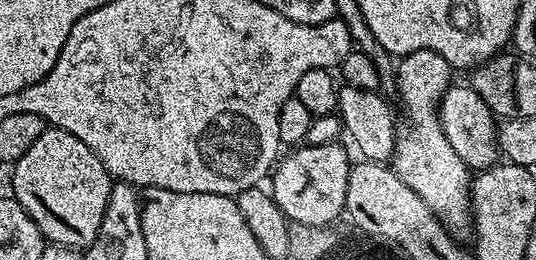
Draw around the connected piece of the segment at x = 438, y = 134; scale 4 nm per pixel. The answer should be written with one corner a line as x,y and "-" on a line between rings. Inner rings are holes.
419,49
410,55
400,56
397,63
397,99
401,102
396,120
397,136
391,166
393,171
413,189
431,209
437,220
451,233
468,228
473,213
473,179
471,169
451,149
447,133
441,124
441,99
451,86
449,78
455,75
454,68
431,49

